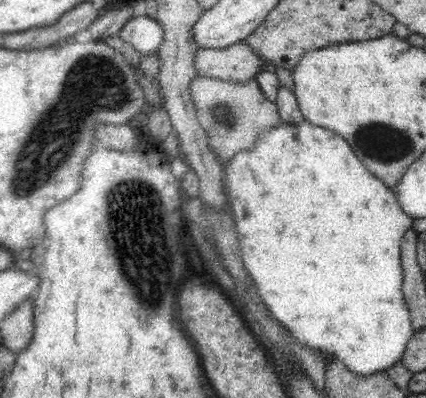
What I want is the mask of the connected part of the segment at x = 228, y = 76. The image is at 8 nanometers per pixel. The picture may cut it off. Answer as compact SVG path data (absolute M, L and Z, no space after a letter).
M246 42L223 50L199 50L195 55L199 75L221 79L229 84L247 84L263 70L263 60Z

